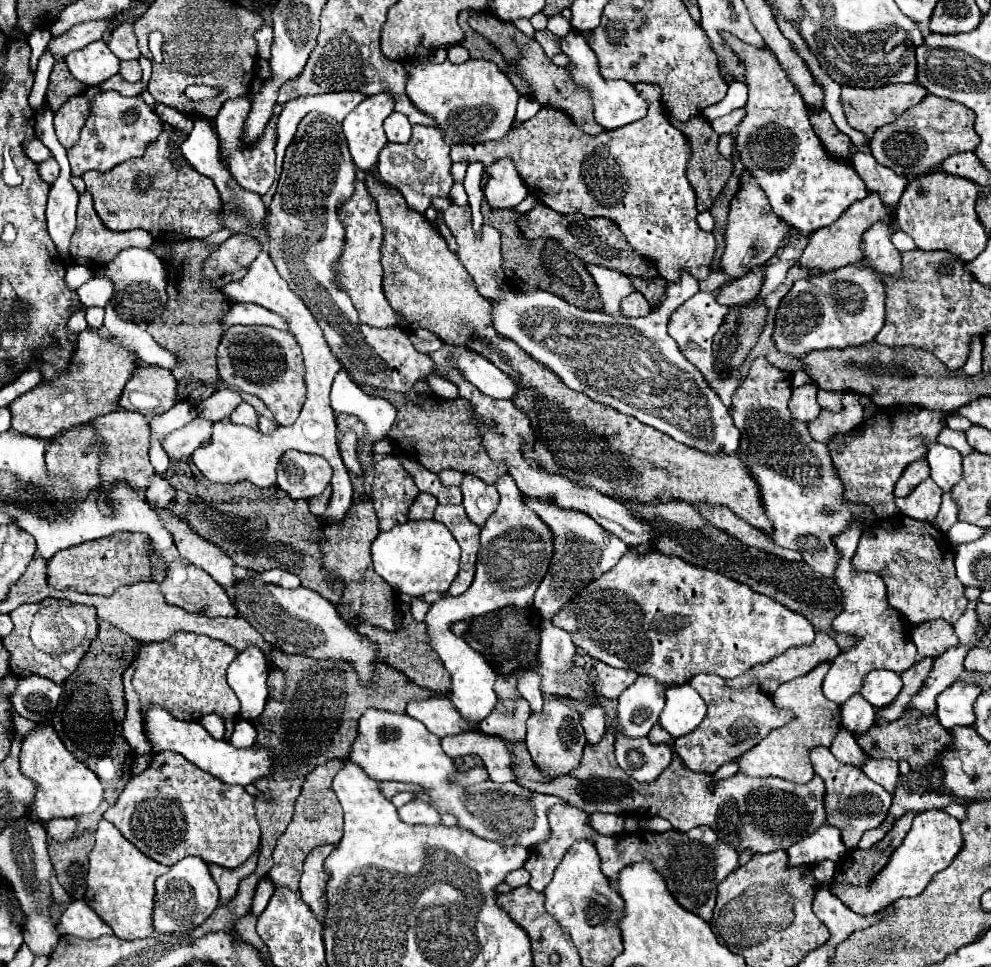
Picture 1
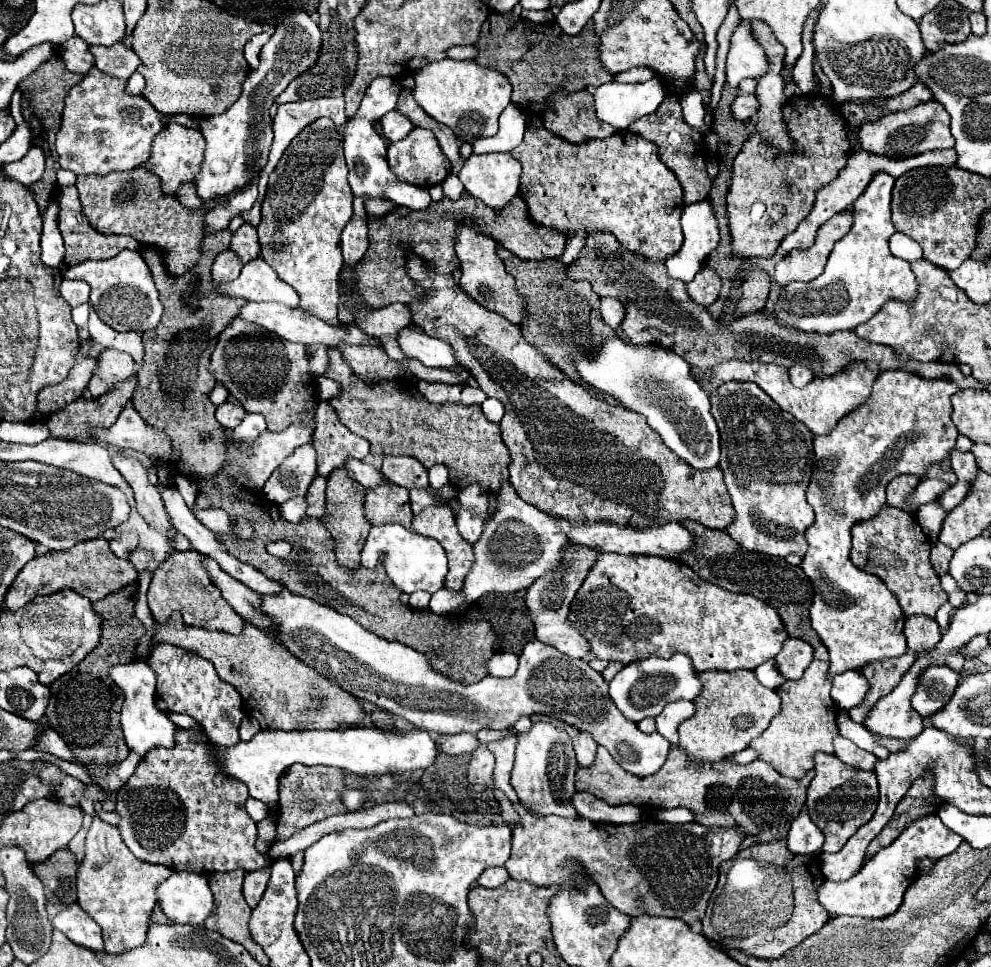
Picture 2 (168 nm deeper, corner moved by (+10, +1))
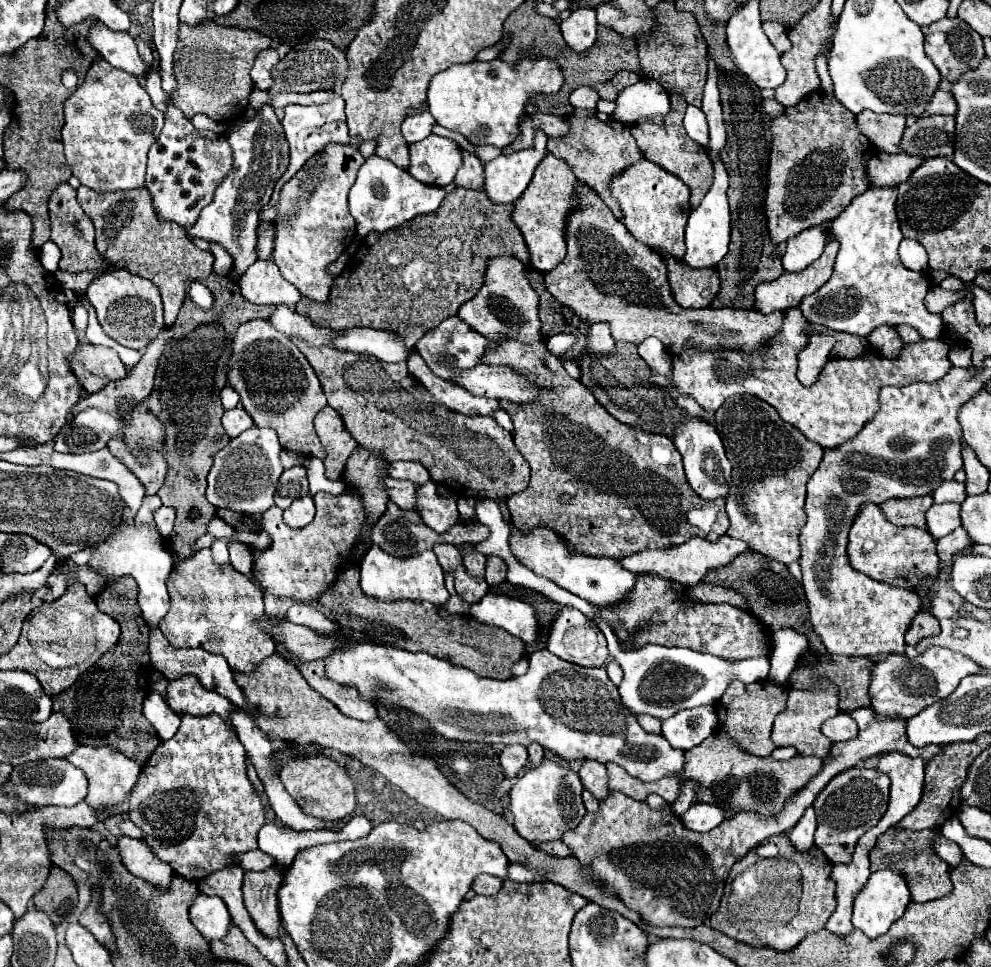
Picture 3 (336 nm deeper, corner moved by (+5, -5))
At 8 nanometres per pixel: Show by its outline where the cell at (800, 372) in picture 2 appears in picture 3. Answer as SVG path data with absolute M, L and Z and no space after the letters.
M814 334L808 340L808 346L798 354L798 380L802 382L802 386L812 386L818 378L818 374L822 372L822 368L826 366L828 358L830 358L830 350L834 346L834 338L826 336L826 334Z

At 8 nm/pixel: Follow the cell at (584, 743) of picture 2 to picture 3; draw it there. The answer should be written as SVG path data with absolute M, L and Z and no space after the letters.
M584 760L582 768L580 768L580 780L586 786L586 790L590 790L598 800L604 800L608 796L608 776L606 776L606 766L598 760Z

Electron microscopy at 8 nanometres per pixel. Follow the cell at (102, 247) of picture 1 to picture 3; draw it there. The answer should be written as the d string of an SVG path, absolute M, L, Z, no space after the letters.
M60 184L60 188L54 190L54 196L50 198L50 222L52 222L52 236L50 240L58 244L62 250L60 270L66 272L102 272L108 268L108 260L100 256L94 244L94 226L90 218L84 214L76 200L76 190L70 184Z

